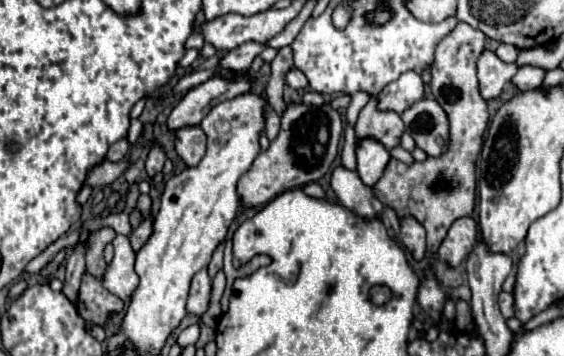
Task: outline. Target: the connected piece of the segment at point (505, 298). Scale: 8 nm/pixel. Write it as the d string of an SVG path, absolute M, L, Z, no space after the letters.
M500 292L498 306L500 306L500 312L502 312L504 318L512 318L514 316L514 298L512 298L512 294Z

